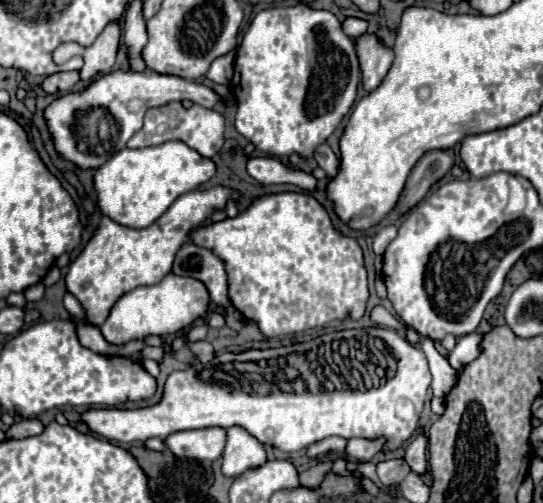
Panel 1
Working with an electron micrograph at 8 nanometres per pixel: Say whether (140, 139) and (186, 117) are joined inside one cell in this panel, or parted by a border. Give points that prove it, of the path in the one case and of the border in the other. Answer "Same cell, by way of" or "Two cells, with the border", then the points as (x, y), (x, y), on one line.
Same cell, by way of (183, 129)

